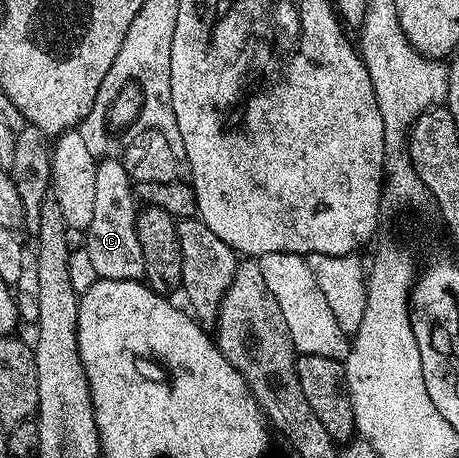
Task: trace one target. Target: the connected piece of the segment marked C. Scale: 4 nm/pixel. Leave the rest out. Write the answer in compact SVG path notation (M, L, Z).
M107 155L96 164L95 205L93 223L85 231L85 248L99 279L138 281L146 274L145 255L141 255L141 239L137 239L135 215L137 198L133 182L118 156Z

